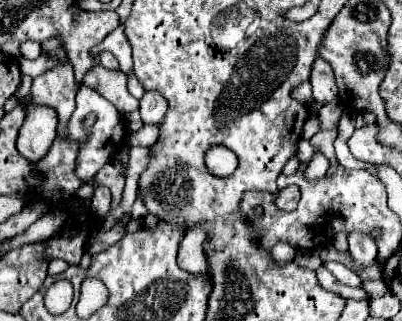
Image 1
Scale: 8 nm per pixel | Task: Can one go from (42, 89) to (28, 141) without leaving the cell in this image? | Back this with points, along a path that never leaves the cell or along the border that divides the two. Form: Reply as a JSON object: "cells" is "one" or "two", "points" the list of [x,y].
{"cells":"two","points":[[34,79],[31,86],[30,99],[40,105],[49,105],[54,111],[57,111],[57,132],[60,135]]}

